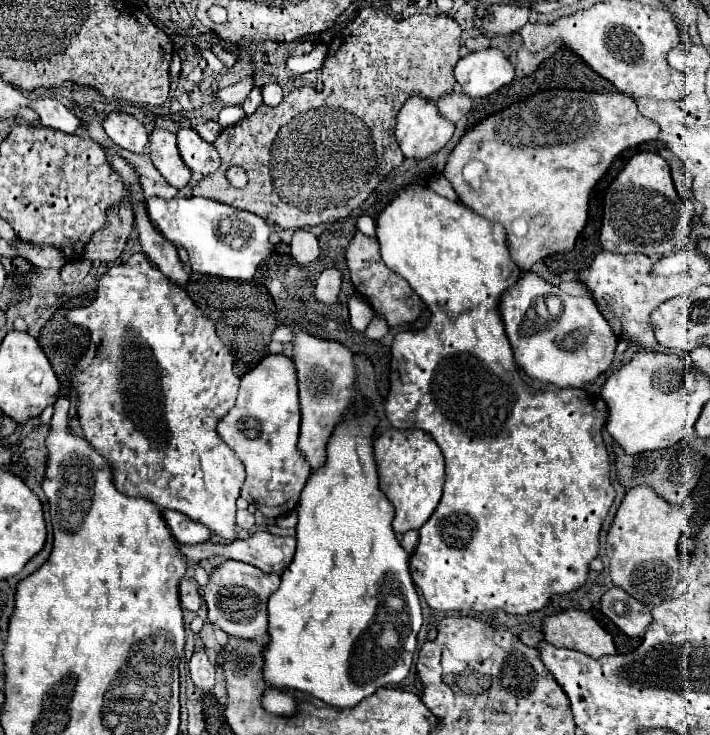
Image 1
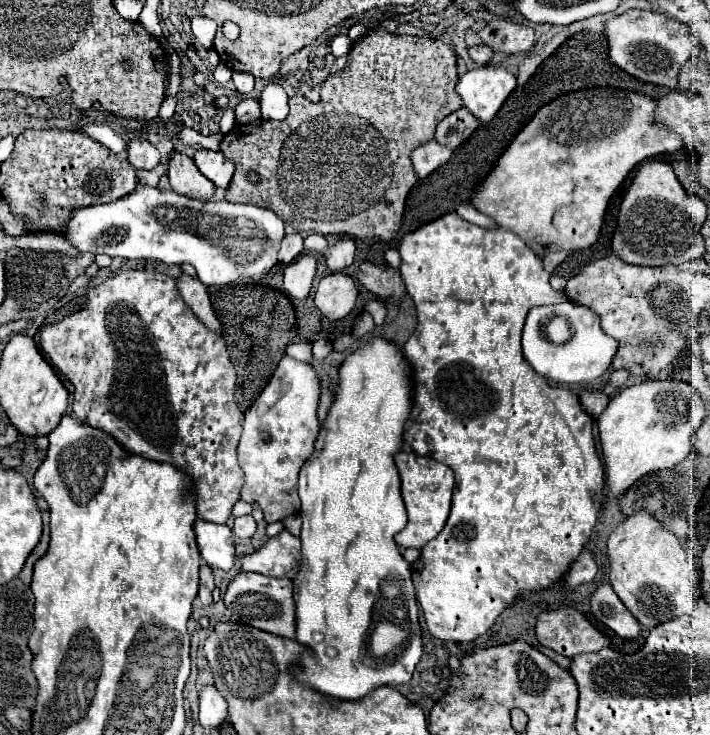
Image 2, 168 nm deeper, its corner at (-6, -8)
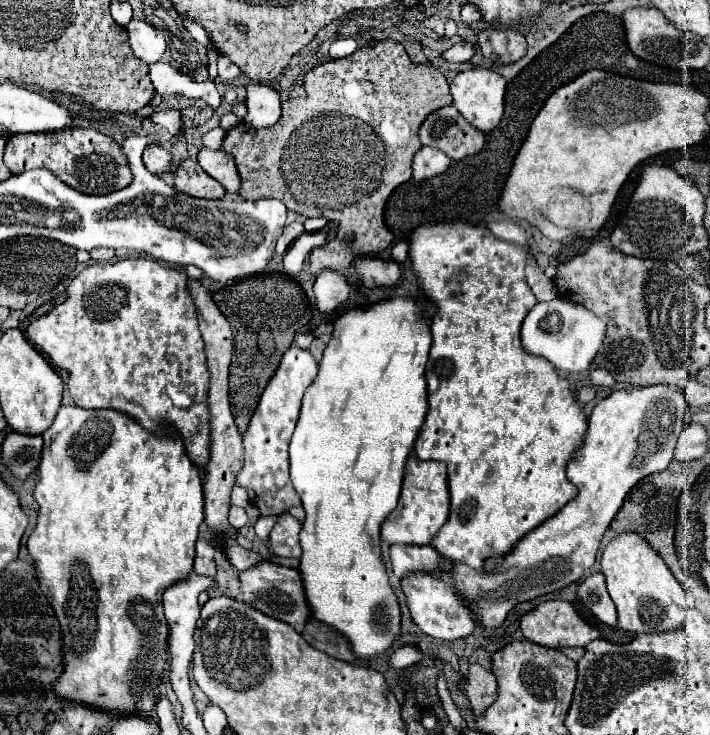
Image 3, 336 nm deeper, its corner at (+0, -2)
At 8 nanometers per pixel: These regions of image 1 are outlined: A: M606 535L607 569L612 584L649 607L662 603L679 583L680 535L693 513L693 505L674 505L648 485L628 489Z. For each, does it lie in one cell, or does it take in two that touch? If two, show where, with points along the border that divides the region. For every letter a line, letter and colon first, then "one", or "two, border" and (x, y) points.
A: one

